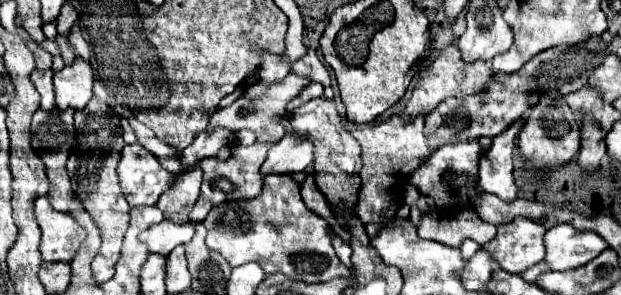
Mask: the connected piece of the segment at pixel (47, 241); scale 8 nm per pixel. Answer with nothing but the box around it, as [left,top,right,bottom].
[35,197,85,261]

